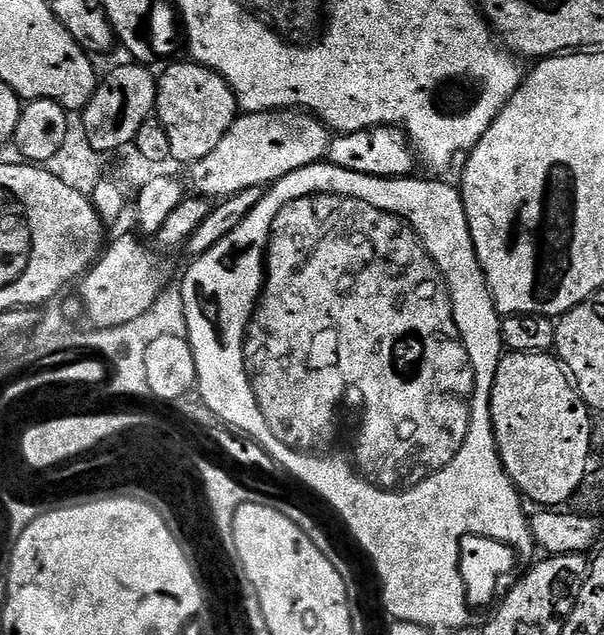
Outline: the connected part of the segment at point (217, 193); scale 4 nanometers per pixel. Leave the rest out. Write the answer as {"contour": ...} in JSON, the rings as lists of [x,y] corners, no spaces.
{"contour":[[[309,111],[242,113],[232,127],[204,155],[189,166],[193,192],[207,199],[225,199],[248,187],[269,187],[292,171],[319,164],[329,154],[331,130]]]}

